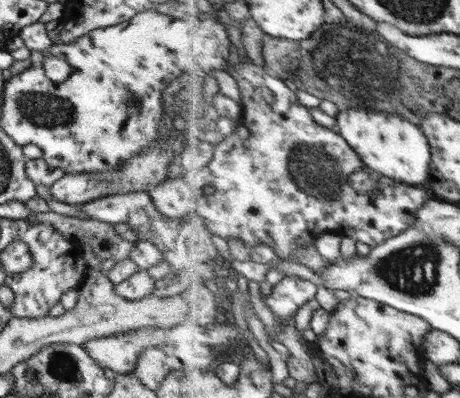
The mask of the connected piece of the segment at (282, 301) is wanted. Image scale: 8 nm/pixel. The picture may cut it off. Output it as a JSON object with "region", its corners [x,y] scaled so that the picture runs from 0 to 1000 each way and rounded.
{"region":[[[628,693],[600,714],[593,739],[576,754],[615,817],[635,814],[650,774],[676,759],[693,734],[693,719],[659,698]]]}

